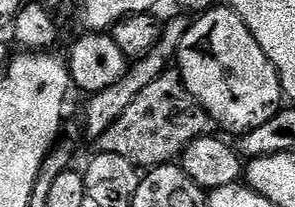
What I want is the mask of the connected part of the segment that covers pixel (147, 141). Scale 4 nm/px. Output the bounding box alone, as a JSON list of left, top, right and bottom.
[96,68,212,168]

